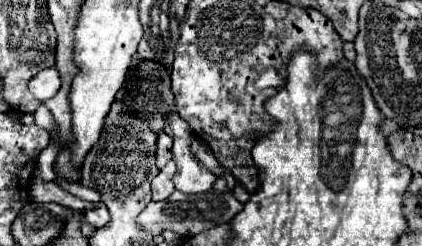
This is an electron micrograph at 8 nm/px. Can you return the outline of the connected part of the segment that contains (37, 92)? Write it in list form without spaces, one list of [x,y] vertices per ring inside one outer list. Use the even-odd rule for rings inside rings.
[[[54,67],[44,69],[36,77],[32,77],[28,87],[30,87],[32,95],[38,101],[46,101],[46,99],[50,99],[50,97],[54,97],[58,93],[58,89],[60,89],[60,75],[58,75],[58,71]]]

